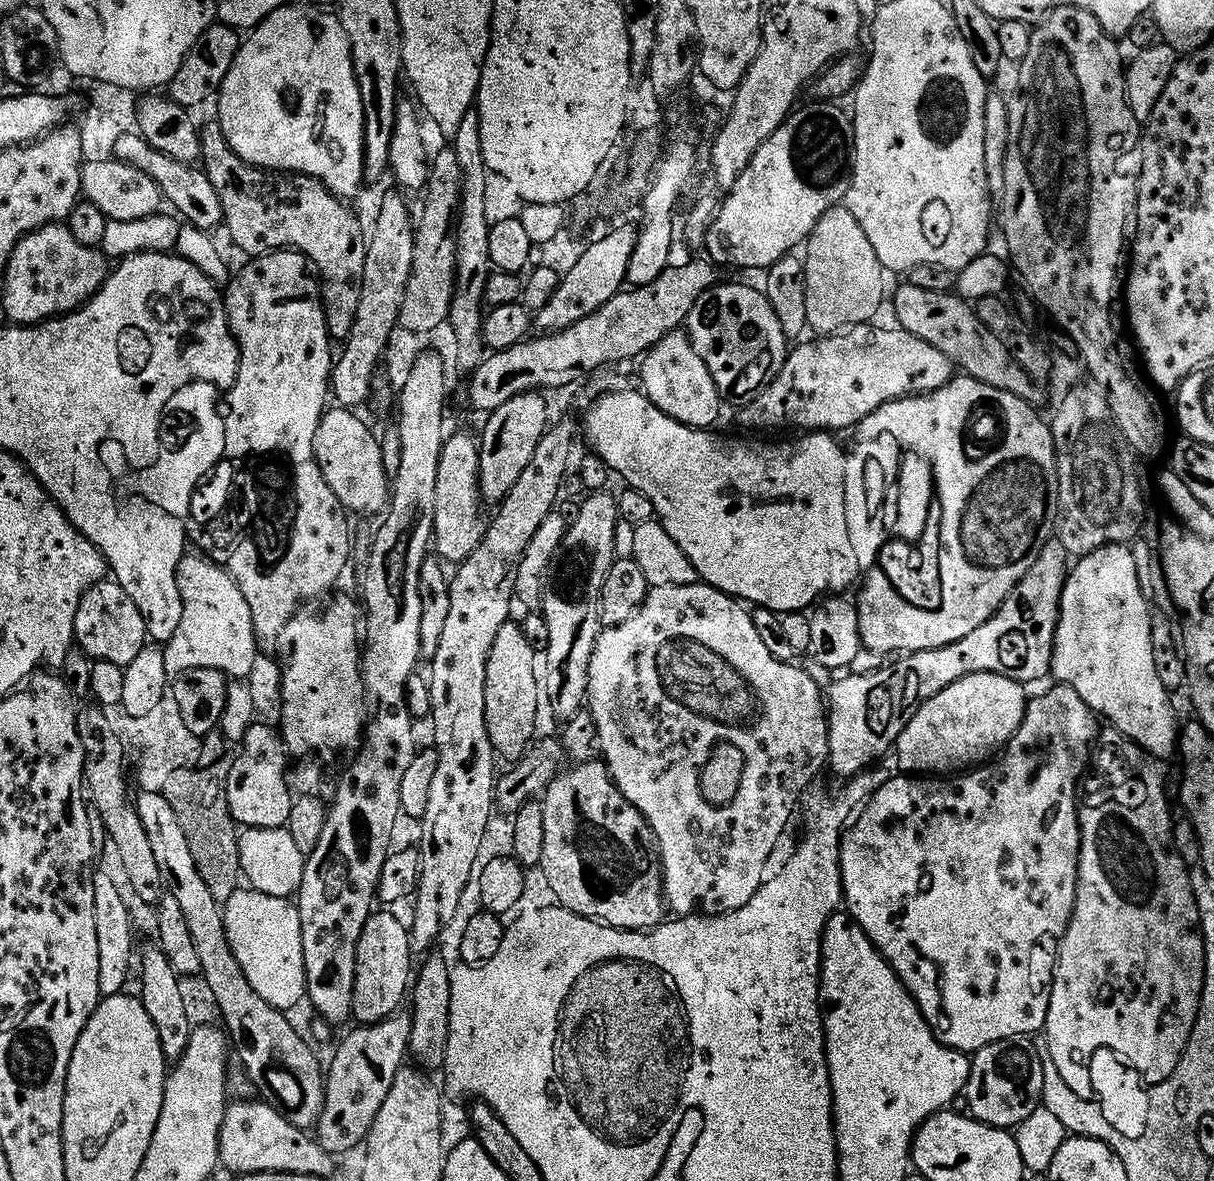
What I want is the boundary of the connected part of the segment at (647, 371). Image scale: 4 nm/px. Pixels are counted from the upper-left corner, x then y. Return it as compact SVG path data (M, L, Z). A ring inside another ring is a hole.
M677 330L662 338L662 342L647 352L642 363L642 391L653 406L688 428L706 430L713 427L712 424L720 416L722 397L716 389L714 378L710 378L710 372L706 370L706 364L702 358L698 358L694 346L683 331Z

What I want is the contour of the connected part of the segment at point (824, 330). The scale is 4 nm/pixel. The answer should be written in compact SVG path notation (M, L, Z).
M843 206L831 208L806 241L808 253L802 256L804 319L816 334L835 334L853 326L864 326L876 316L880 304L882 269L870 242L862 234L854 216Z

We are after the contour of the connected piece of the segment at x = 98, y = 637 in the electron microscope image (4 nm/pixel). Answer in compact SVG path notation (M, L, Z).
M111 579L89 588L78 606L74 625L74 640L86 655L93 661L105 660L114 662L119 668L127 668L134 658L138 658L145 645L149 643L146 622L142 622L142 614L138 614L138 606L122 590L122 586Z

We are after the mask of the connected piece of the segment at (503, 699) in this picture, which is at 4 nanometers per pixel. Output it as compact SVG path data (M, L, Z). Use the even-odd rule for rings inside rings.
M515 622L504 624L498 630L498 638L494 638L494 646L486 662L486 730L492 743L492 751L507 762L515 762L533 743L532 735L536 732L536 715L542 704L542 684L538 679L538 656L532 653L532 644L528 636Z

